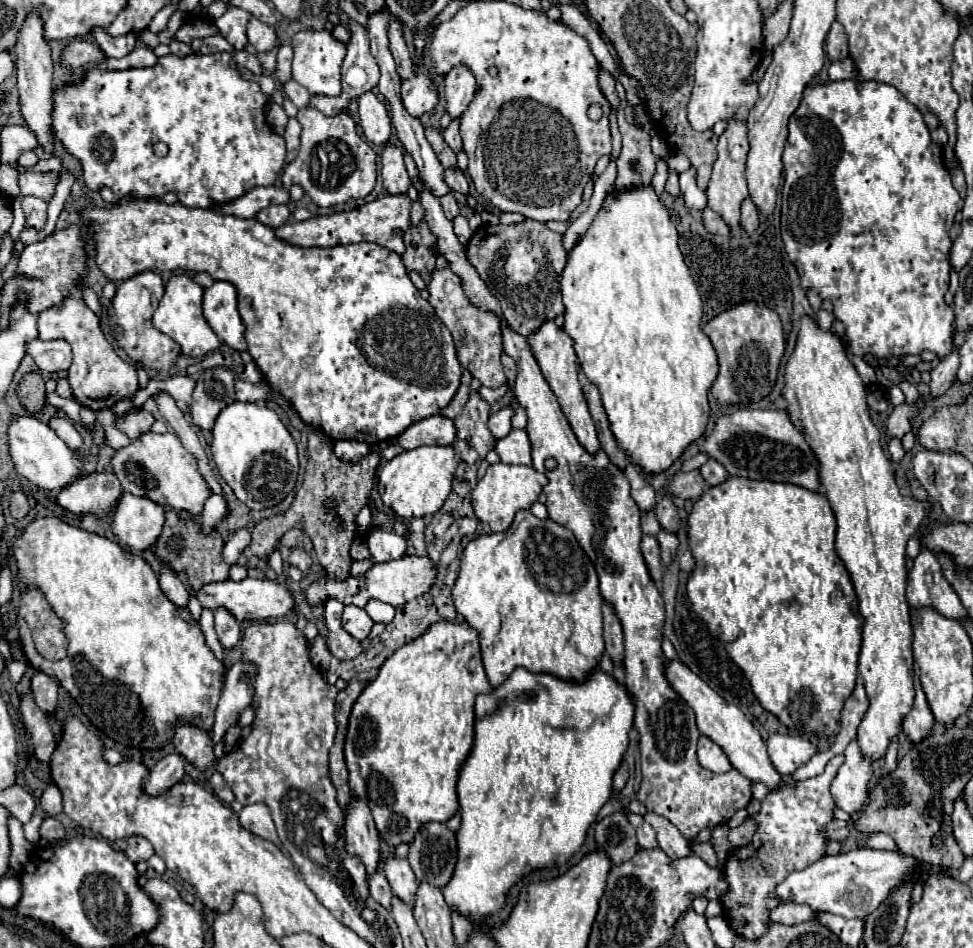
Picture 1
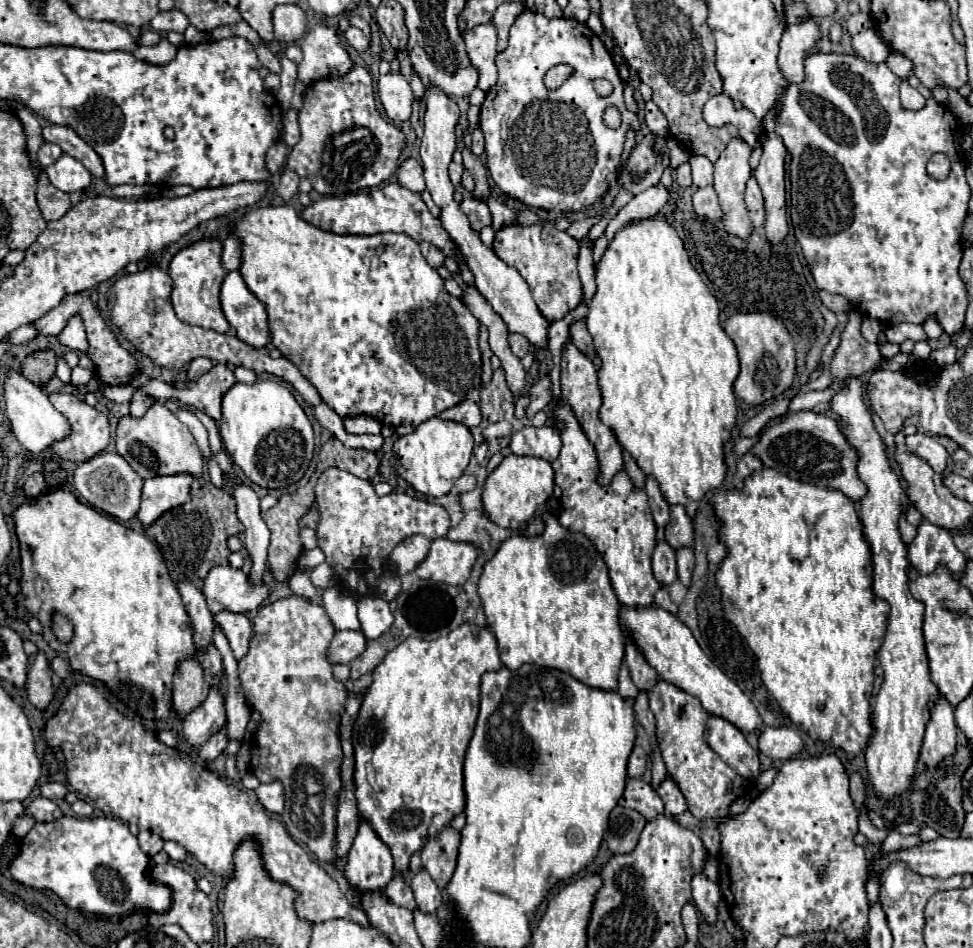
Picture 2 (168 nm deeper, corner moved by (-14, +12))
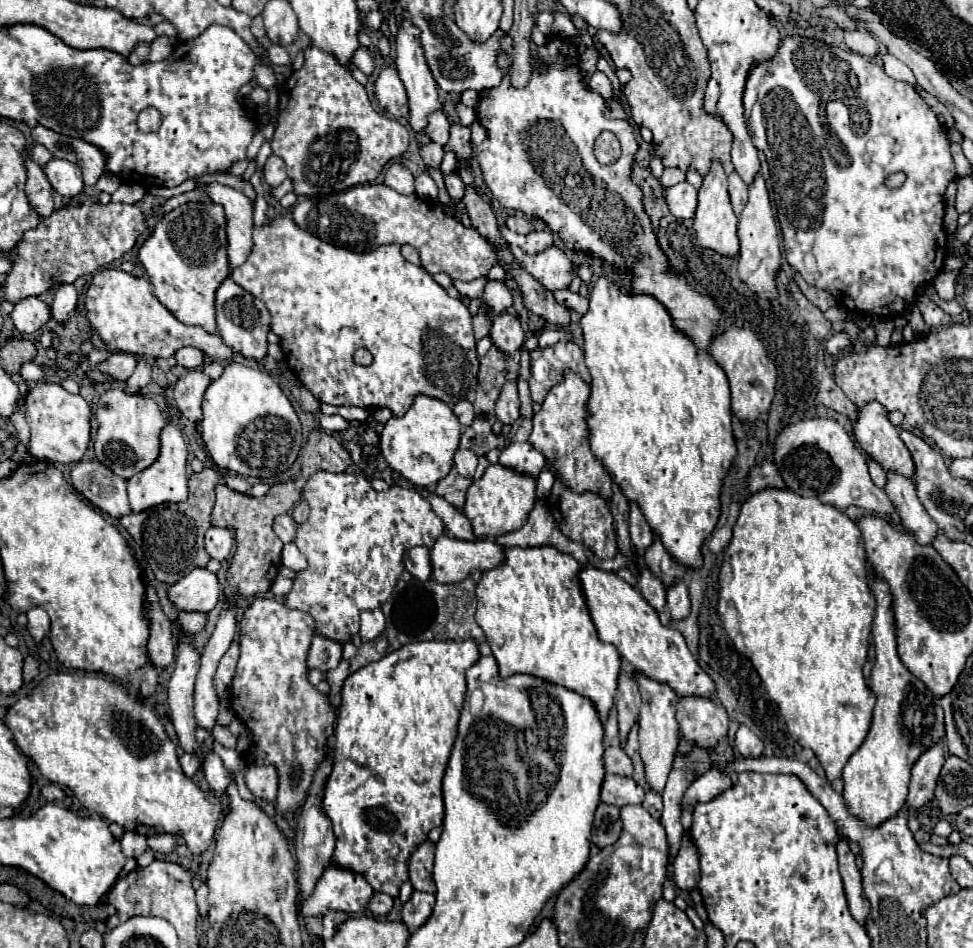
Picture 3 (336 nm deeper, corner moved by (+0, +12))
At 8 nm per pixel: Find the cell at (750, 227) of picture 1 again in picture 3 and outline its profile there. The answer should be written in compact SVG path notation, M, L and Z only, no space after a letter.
M736 171L728 175L728 193L730 193L730 199L732 199L734 213L740 215L746 201L748 201L748 185L742 181L742 177L738 177Z

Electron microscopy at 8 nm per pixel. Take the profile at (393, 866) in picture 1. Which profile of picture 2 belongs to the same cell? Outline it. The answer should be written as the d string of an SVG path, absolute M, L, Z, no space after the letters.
M420 871L418 875L414 875L412 891L414 891L414 899L416 899L418 909L428 915L434 915L436 909L444 901L442 891L436 887L436 883L432 881L432 877L426 871Z

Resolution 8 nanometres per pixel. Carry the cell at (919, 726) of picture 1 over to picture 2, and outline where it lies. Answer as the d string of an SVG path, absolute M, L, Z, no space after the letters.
M940 697L940 701L936 701L936 705L932 707L932 717L928 721L920 759L928 769L936 769L942 759L952 757L954 753L956 753L954 709L944 697Z

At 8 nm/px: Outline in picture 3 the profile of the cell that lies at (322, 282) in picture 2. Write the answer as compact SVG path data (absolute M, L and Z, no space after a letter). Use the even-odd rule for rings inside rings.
M280 215L280 217L272 217L266 225L254 227L254 231L252 231L252 251L250 251L246 263L232 271L232 281L238 283L248 293L252 293L254 297L264 301L264 305L268 307L268 311L272 315L270 327L280 337L280 347L284 351L284 363L296 373L298 381L308 391L312 391L312 395L322 403L352 405L352 407L364 407L364 409L390 409L394 417L402 417L402 413L406 413L406 409L414 403L414 397L420 395L420 393L428 395L428 397L434 397L434 399L440 399L450 407L460 399L472 399L472 393L476 389L478 365L480 365L478 355L476 355L476 341L474 341L474 333L472 333L472 323L470 323L472 315L466 309L466 305L462 303L462 299L450 297L432 279L432 275L426 273L426 269L406 261L400 253L400 245L390 243L390 245L380 245L380 247L376 247L374 251L368 251L368 253L356 253L356 251L350 251L350 249L344 249L344 247L330 245L326 241L320 241L312 233L306 233L304 229L300 229L292 221L292 217ZM358 347L366 347L374 355L372 365L360 367L352 361L352 355Z

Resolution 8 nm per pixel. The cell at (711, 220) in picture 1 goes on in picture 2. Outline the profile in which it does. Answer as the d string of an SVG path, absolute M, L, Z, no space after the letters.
M700 187L700 189L696 189L694 195L692 195L692 205L694 205L696 215L708 217L708 219L722 219L714 187Z

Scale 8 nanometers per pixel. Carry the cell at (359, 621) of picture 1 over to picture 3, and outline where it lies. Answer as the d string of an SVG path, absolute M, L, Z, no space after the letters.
M368 609L360 613L360 639L362 643L372 641L374 637L378 637L384 631L384 615L380 609Z

